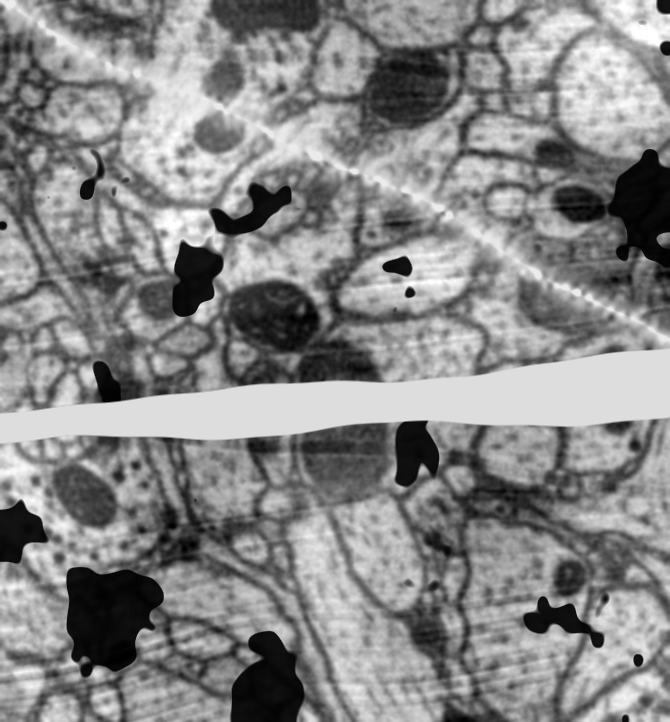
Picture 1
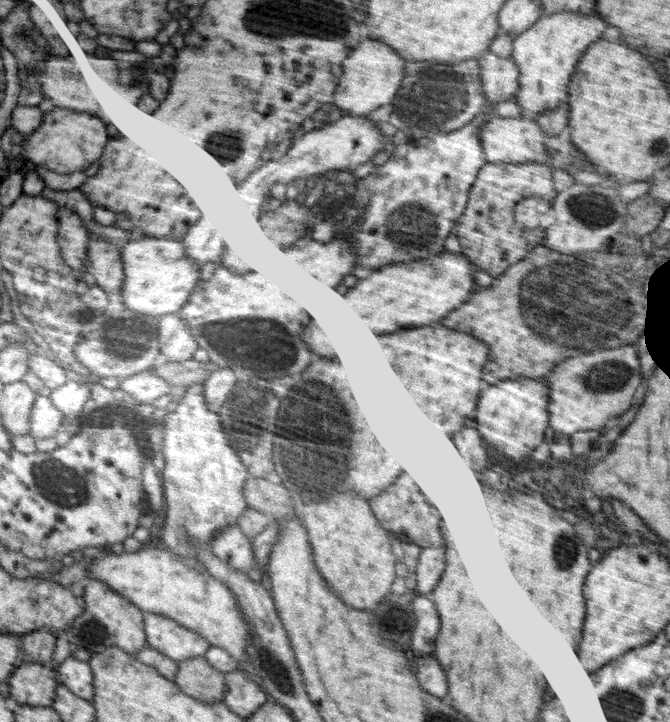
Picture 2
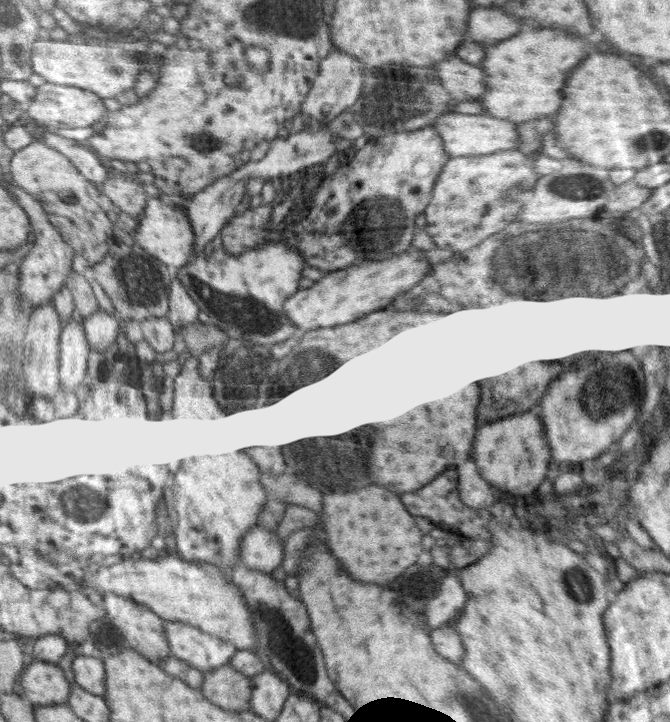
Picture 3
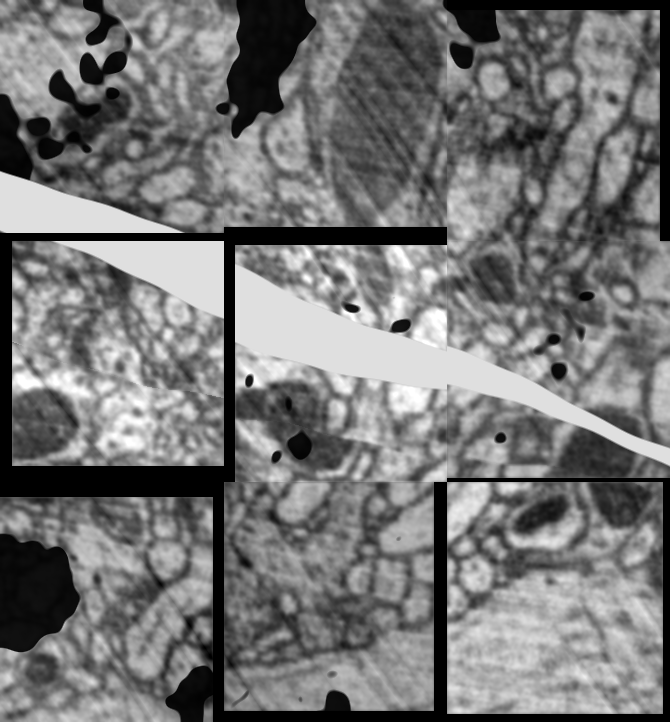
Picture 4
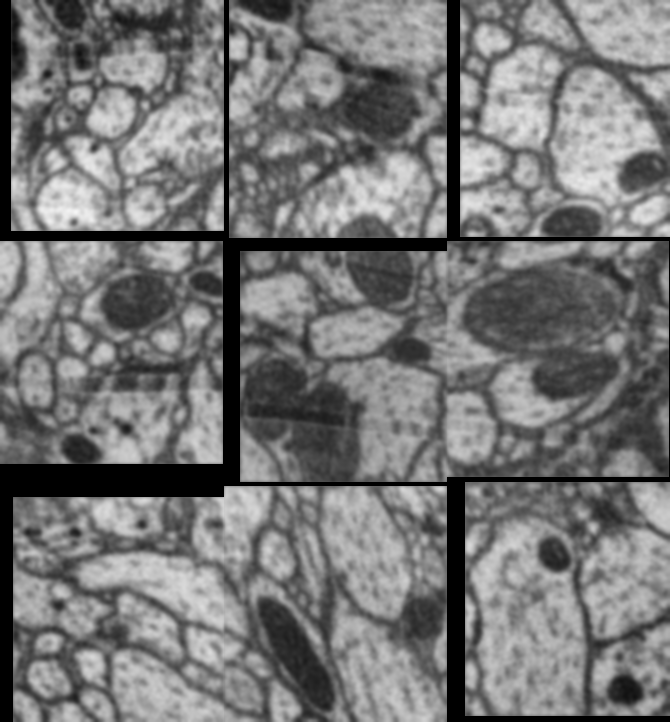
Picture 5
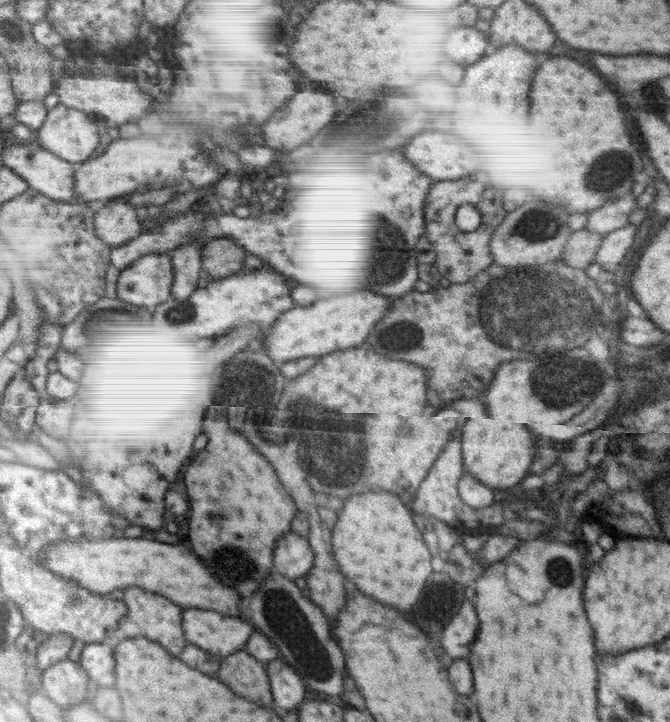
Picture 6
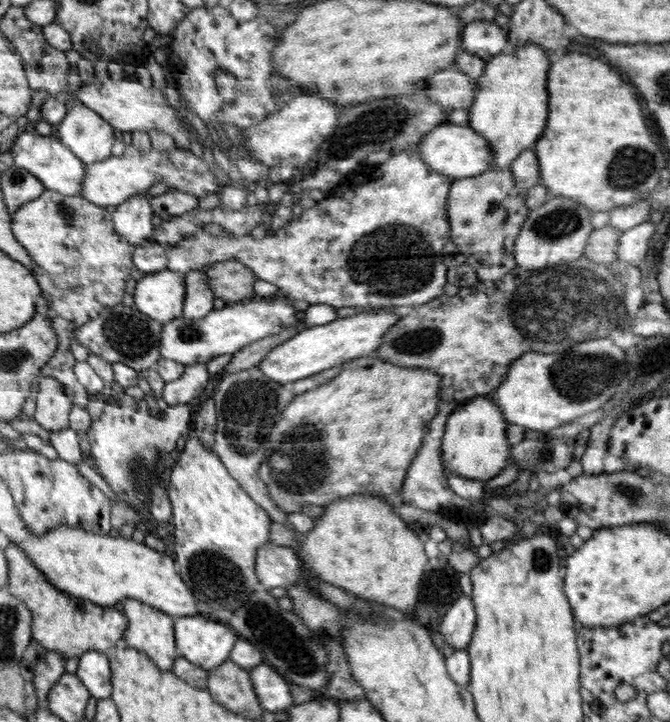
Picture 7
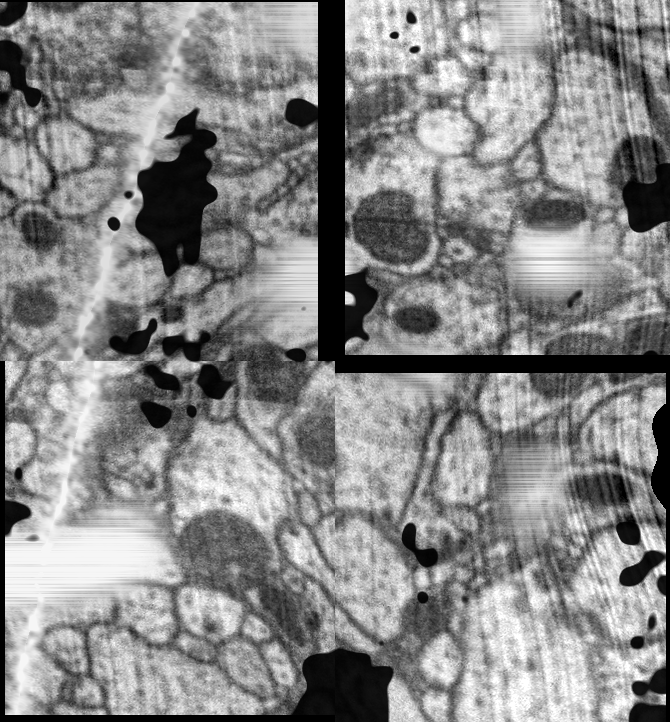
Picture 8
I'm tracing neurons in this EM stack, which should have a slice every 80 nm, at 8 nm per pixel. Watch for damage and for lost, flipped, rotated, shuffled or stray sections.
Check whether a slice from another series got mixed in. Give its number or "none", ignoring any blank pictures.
4

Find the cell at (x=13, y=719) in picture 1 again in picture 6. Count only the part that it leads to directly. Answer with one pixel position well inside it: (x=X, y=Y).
(x=50, y=719)

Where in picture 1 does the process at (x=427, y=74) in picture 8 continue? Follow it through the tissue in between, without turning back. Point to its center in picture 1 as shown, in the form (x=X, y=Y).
(x=483, y=70)

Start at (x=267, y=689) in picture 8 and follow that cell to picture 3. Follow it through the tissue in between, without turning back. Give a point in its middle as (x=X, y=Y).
(x=226, y=688)

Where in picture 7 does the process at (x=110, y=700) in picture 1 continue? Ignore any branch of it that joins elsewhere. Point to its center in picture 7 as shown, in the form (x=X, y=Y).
(x=96, y=671)

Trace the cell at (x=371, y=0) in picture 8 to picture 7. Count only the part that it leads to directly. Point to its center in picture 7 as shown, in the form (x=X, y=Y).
(x=352, y=46)

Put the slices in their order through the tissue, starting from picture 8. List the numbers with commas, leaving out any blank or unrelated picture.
8, 7, 6, 5, 3, 2, 1

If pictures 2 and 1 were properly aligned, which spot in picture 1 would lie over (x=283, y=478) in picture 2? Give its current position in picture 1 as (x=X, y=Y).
(x=307, y=490)

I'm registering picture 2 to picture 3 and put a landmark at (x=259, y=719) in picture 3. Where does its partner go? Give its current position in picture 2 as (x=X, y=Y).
(x=233, y=720)

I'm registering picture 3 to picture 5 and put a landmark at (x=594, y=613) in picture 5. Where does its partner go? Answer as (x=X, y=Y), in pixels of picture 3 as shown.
(x=621, y=658)

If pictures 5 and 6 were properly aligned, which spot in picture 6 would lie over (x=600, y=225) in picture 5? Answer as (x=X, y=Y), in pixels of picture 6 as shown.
(x=571, y=224)

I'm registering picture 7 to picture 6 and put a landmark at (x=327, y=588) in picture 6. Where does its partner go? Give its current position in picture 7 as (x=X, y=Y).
(x=311, y=588)

